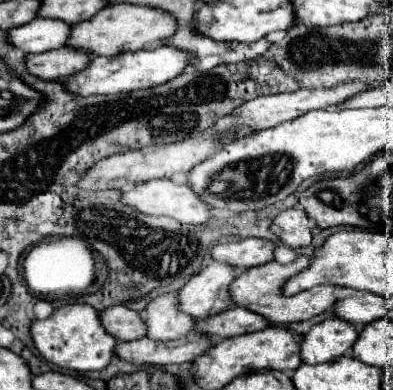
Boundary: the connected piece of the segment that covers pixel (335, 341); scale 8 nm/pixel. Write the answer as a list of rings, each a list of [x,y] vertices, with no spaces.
[[[334,317],[314,325],[302,343],[302,361],[316,365],[352,353],[352,341],[356,341],[356,333],[360,333],[356,325],[348,325],[348,321],[336,321]]]

